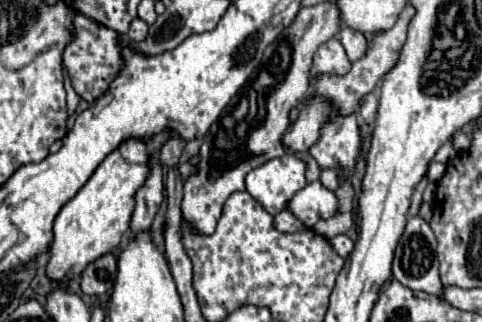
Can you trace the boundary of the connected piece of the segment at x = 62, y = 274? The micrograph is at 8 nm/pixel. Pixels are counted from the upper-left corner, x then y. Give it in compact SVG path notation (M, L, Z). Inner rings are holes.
M129 139L117 151L107 155L89 177L89 181L81 187L81 191L63 205L55 219L55 237L49 247L51 257L47 263L47 277L53 283L67 287L67 281L81 275L89 263L119 247L123 235L129 231L129 221L135 205L133 195L143 185L147 173L147 145L143 141Z

